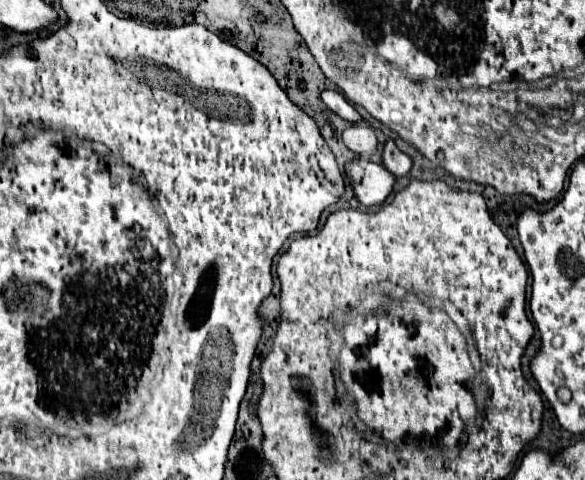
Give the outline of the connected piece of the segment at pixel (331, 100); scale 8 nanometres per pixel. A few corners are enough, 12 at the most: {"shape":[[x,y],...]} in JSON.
{"shape":[[322,91],[324,101],[338,117],[350,123],[362,115],[342,93]]}

